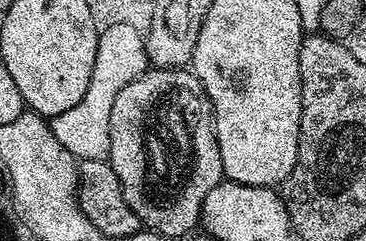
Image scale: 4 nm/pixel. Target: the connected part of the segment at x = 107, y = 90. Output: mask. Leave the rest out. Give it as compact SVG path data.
M108 25L98 32L96 45L96 65L92 65L92 81L80 97L77 105L72 105L64 113L49 120L52 133L64 149L75 160L105 160L110 153L110 126L112 125L112 105L124 85L132 85L136 77L148 70L146 41L143 32L132 25Z

